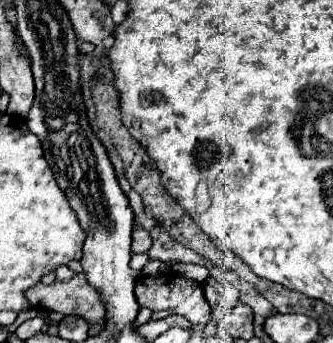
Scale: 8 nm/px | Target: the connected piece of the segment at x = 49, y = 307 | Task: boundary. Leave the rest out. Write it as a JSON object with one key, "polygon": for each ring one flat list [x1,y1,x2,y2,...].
{"polygon":[[76,273,68,281,56,279,52,285,36,283,26,291,26,299,34,309,78,315,88,323,100,323,106,313,100,297,100,291,88,283,86,273]]}

